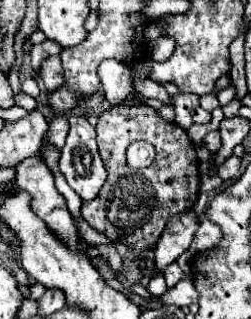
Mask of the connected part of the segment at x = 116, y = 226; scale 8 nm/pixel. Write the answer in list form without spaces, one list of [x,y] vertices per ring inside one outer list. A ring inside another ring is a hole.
[[[114,106],[100,114],[96,124],[98,152],[106,164],[108,180],[100,190],[98,198],[84,202],[84,220],[106,234],[114,242],[124,242],[136,250],[146,250],[160,238],[168,216],[190,210],[198,196],[198,158],[194,144],[190,142],[184,128],[164,120],[150,106]],[[134,140],[148,140],[156,148],[154,164],[144,172],[128,172],[126,148]]]

